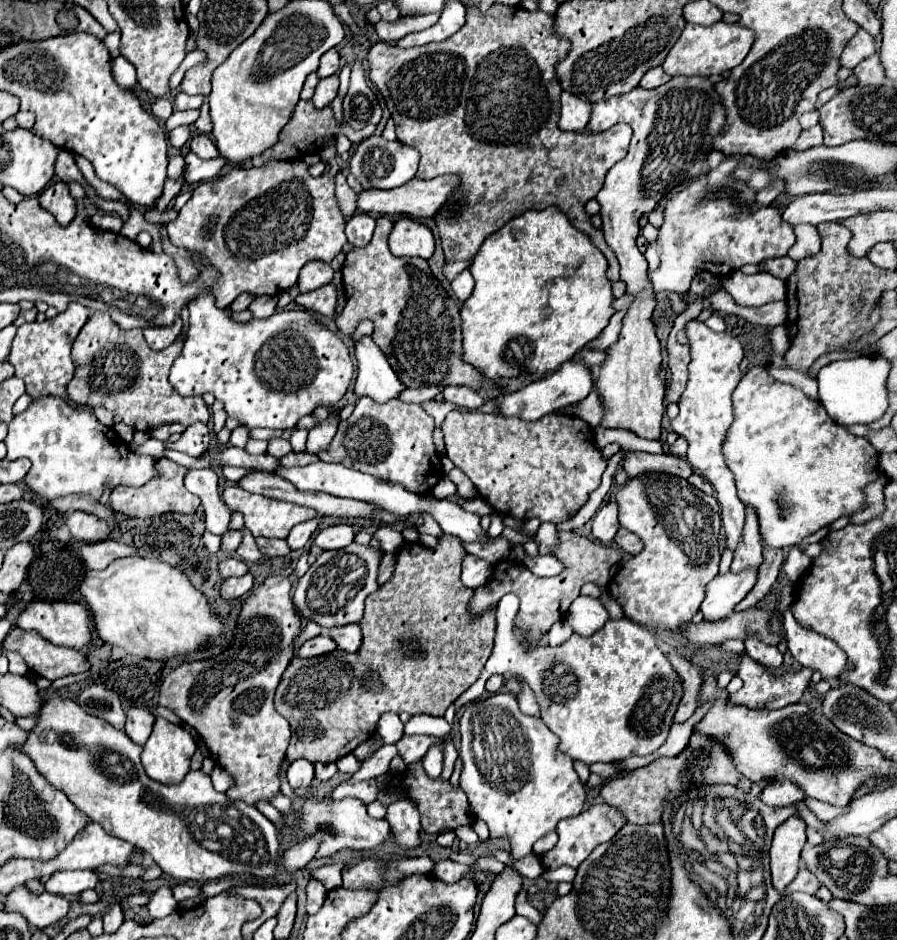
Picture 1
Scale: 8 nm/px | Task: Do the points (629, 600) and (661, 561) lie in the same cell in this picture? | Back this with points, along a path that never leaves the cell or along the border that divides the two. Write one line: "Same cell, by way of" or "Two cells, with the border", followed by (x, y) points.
Same cell, by way of (633, 597), (645, 596)

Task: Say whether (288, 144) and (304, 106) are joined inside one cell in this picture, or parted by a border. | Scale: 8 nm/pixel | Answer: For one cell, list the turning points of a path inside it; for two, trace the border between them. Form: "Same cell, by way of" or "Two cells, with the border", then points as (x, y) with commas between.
Same cell, by way of (305, 125)

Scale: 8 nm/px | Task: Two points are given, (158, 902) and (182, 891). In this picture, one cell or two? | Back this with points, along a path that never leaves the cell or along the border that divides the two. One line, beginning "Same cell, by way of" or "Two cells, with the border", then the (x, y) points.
Two cells, with the border (170, 887), (173, 897), (175, 898), (175, 901), (177, 901), (178, 904)

